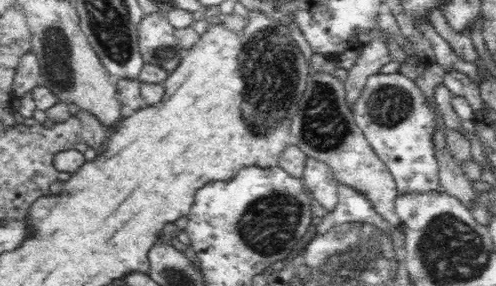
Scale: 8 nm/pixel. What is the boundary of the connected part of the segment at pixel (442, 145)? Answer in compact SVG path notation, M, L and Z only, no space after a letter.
M440 131L433 134L435 153L439 164L439 186L444 193L456 197L466 208L475 201L475 192L471 181L462 171L462 167L452 159L446 146L447 137Z

